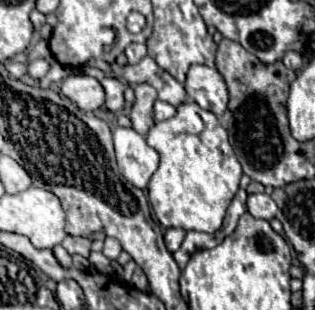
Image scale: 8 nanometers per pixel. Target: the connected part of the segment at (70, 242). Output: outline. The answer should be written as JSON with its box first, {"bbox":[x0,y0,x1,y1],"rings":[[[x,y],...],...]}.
{"bbox":[62,235,92,257],"rings":[[[66,235],[66,239],[62,241],[62,247],[70,255],[80,253],[82,257],[88,257],[90,255],[90,245],[92,245],[92,241],[88,237],[72,237],[72,235]]]}

